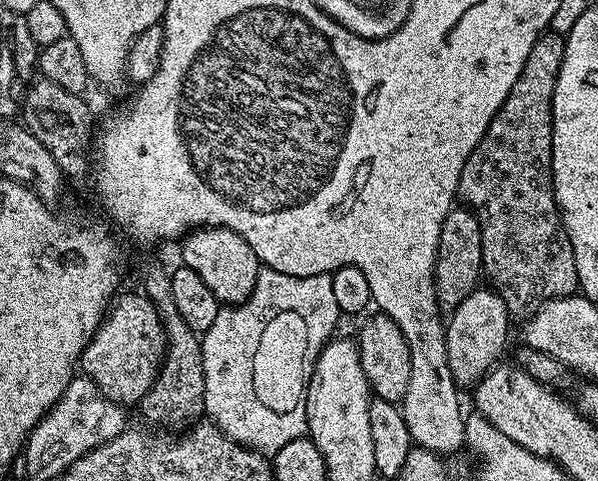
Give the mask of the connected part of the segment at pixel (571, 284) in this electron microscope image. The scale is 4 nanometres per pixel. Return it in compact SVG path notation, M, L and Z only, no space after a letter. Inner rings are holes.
M546 31L535 43L535 47L531 47L531 55L527 59L527 63L523 67L523 71L519 75L519 79L515 83L515 87L507 95L507 99L503 103L503 107L499 107L499 111L495 115L495 119L491 119L491 123L487 127L487 131L483 135L483 139L475 147L475 151L471 151L471 155L467 159L467 163L461 172L461 178L457 184L457 193L459 194L466 206L472 207L479 211L481 218L481 238L483 239L483 263L481 264L484 276L489 277L488 284L500 293L503 303L507 307L510 318L528 319L536 313L537 308L544 305L545 302L553 300L555 297L572 297L578 292L577 272L575 271L575 255L571 251L571 239L565 230L565 224L561 221L561 213L557 210L557 200L553 194L553 114L551 112L551 102L553 100L553 92L555 91L555 83L559 75L559 67L563 63L563 55L565 54L565 39L562 34L552 31Z

